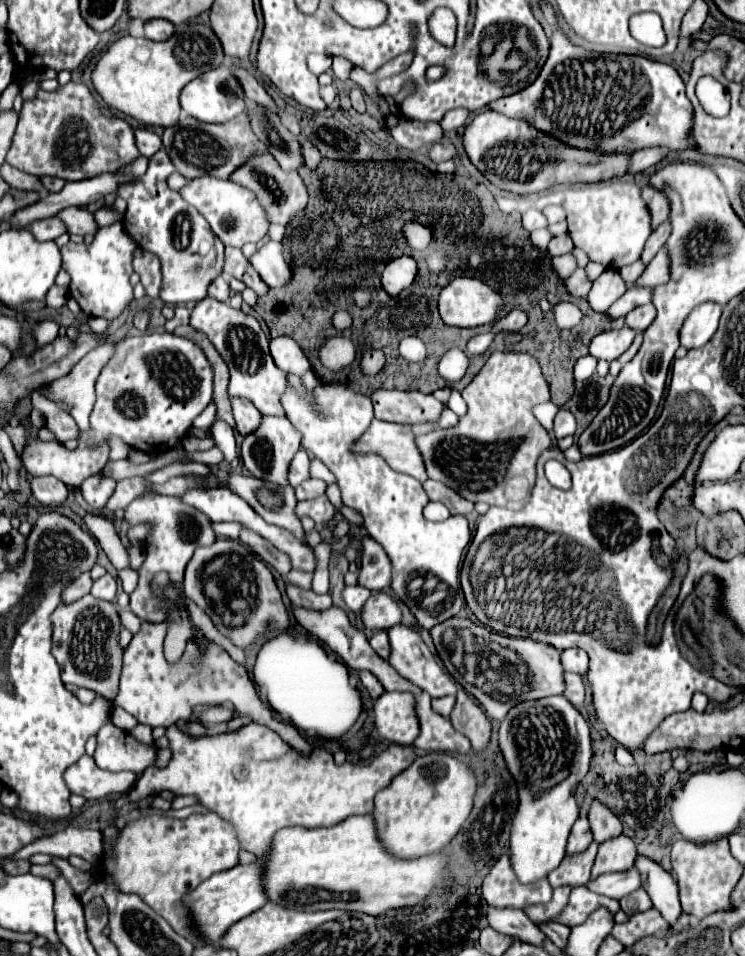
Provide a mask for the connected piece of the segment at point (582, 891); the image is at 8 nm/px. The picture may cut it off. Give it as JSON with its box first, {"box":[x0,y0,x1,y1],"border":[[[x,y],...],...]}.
{"box":[552,886,620,928],"border":[[[574,886],[570,892],[570,898],[568,898],[568,904],[556,918],[552,918],[552,922],[560,922],[560,924],[566,924],[572,928],[572,926],[582,924],[600,906],[606,906],[612,914],[616,914],[620,910],[620,904],[616,900],[596,896],[594,892],[588,892],[586,886]]]}

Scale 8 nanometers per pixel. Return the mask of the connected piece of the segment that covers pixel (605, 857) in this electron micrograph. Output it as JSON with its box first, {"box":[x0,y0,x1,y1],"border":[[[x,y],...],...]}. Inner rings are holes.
{"box":[592,836,636,878],"border":[[[614,836],[612,840],[604,840],[598,848],[598,856],[592,868],[592,878],[606,874],[606,872],[618,872],[618,870],[630,870],[636,860],[636,846],[626,836]]]}

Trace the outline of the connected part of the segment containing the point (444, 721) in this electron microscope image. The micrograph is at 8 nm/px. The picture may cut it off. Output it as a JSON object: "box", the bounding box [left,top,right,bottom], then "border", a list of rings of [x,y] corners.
{"box":[414,694,470,754],"border":[[[428,694],[416,696],[416,712],[422,726],[422,736],[414,740],[416,748],[428,752],[456,752],[456,754],[470,752],[470,742],[464,738],[464,734],[456,732],[448,718],[436,714],[430,708]]]}

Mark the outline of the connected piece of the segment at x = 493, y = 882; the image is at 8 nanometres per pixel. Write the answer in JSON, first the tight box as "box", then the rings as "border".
{"box":[482,854,552,908],"border":[[[510,854],[496,860],[482,884],[482,896],[488,904],[498,908],[524,908],[530,904],[544,904],[552,896],[552,888],[546,878],[532,884],[522,884],[512,868]]]}

